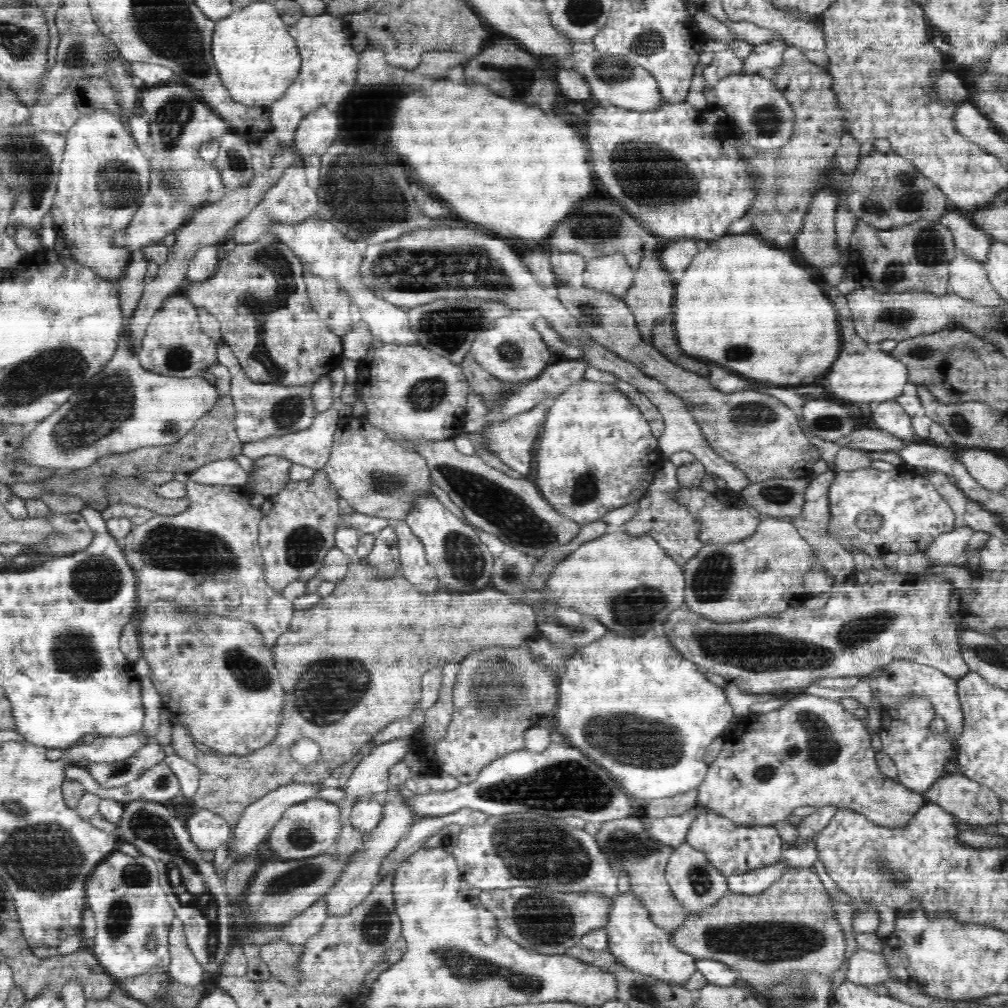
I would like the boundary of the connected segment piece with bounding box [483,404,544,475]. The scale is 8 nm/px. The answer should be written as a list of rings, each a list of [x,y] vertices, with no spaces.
[[[544,404],[514,416],[503,422],[488,424],[488,430],[483,433],[491,452],[498,454],[502,462],[522,475],[530,474],[532,470],[532,444],[536,442],[538,427],[544,422]]]

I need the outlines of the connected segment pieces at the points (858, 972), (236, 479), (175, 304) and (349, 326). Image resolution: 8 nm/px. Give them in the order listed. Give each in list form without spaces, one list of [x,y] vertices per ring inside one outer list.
[[[856,948],[848,957],[846,980],[857,985],[880,984],[892,979],[878,952]]]
[[[231,459],[202,464],[188,475],[190,481],[202,484],[246,485],[248,483],[246,472],[238,462]]]
[[[182,289],[164,298],[160,308],[149,318],[142,336],[141,366],[163,376],[188,378],[200,374],[217,360],[217,344],[201,330],[192,297]]]
[[[305,264],[303,266],[304,280],[314,310],[319,314],[328,331],[343,340],[356,326],[350,315],[352,308],[347,294],[340,292],[335,284],[319,280],[309,273]]]

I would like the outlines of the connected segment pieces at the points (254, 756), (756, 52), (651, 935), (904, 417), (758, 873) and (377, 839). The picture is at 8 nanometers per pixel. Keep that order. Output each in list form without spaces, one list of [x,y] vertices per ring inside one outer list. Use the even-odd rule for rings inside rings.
[[[360,559],[350,561],[346,576],[338,582],[332,594],[321,598],[320,604],[314,604],[314,606],[310,606],[310,608],[306,608],[306,610],[296,610],[296,612],[293,612],[290,628],[282,634],[280,642],[278,642],[274,650],[271,651],[273,660],[276,662],[275,667],[280,670],[280,684],[283,686],[283,690],[286,690],[286,694],[284,694],[284,704],[282,704],[280,730],[278,730],[276,738],[274,738],[271,743],[268,743],[266,746],[246,756],[228,756],[216,751],[202,752],[198,749],[198,746],[196,746],[196,740],[194,740],[192,733],[190,733],[188,725],[186,725],[182,719],[179,719],[178,716],[173,716],[171,718],[172,748],[174,748],[178,756],[190,760],[190,762],[193,762],[199,768],[199,787],[191,801],[200,809],[210,810],[222,816],[232,828],[234,824],[236,824],[236,820],[240,818],[240,811],[244,810],[248,804],[280,788],[280,786],[290,784],[309,784],[310,786],[312,786],[312,784],[322,785],[324,779],[328,778],[337,766],[348,762],[363,744],[371,742],[372,735],[377,730],[386,726],[388,722],[392,722],[400,717],[405,717],[406,714],[410,714],[416,706],[420,706],[420,702],[422,702],[422,676],[424,676],[424,672],[426,672],[430,666],[442,662],[444,658],[446,658],[448,662],[460,664],[460,662],[464,662],[468,656],[472,656],[472,654],[476,654],[476,652],[482,652],[482,650],[486,650],[486,648],[492,648],[492,646],[495,646],[495,648],[498,648],[498,646],[499,648],[520,647],[521,642],[526,638],[528,632],[532,631],[534,626],[538,626],[538,624],[534,622],[534,616],[531,606],[524,606],[524,604],[514,601],[508,593],[504,592],[504,594],[502,594],[502,591],[498,588],[474,591],[466,594],[438,589],[434,594],[430,594],[430,596],[424,598],[413,590],[408,584],[408,581],[404,580],[400,571],[398,572],[398,576],[395,576],[392,580],[377,580],[377,578],[373,578],[373,574],[369,572],[369,568],[363,563],[360,563]],[[300,739],[312,739],[320,746],[320,756],[316,759],[316,763],[303,765],[294,762],[295,758],[292,758],[290,748],[294,742],[298,742]]]
[[[776,38],[755,45],[749,56],[744,59],[743,68],[748,69],[750,73],[765,73],[768,68],[777,67],[784,50],[791,47],[786,39]]]
[[[630,887],[626,892],[619,893],[610,904],[606,923],[610,940],[608,950],[637,973],[652,975],[662,980],[668,979],[683,985],[683,982],[697,970],[696,958],[677,948],[672,934],[652,921],[650,909],[644,905],[644,901],[638,899],[638,893],[634,888]]]
[[[896,399],[874,401],[866,408],[866,412],[870,424],[879,429],[886,429],[902,440],[912,438],[911,416],[906,414],[903,406]]]
[[[777,858],[772,864],[764,866],[764,868],[727,876],[729,890],[746,894],[759,893],[768,889],[789,869],[791,866],[786,863],[786,859]]]
[[[390,785],[384,792],[382,818],[378,826],[367,832],[361,849],[349,858],[334,886],[326,893],[328,914],[345,913],[350,907],[356,906],[356,903],[362,902],[379,882],[384,858],[387,858],[399,846],[399,843],[412,829],[416,818],[419,818],[408,800],[408,797],[402,796],[400,785]]]

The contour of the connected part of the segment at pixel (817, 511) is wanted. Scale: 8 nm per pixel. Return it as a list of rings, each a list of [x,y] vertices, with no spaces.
[[[826,471],[820,476],[813,477],[806,489],[806,506],[804,506],[804,516],[792,519],[798,527],[799,533],[806,539],[811,546],[812,552],[820,557],[824,565],[830,569],[830,574],[834,580],[845,579],[855,570],[854,555],[842,546],[834,535],[830,535],[828,525],[830,521],[830,486],[835,474]]]

